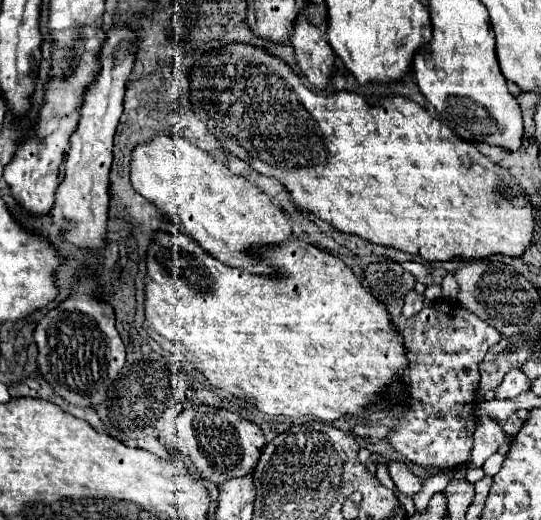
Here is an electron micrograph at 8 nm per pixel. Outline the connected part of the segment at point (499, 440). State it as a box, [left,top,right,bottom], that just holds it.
[466,417,508,467]

